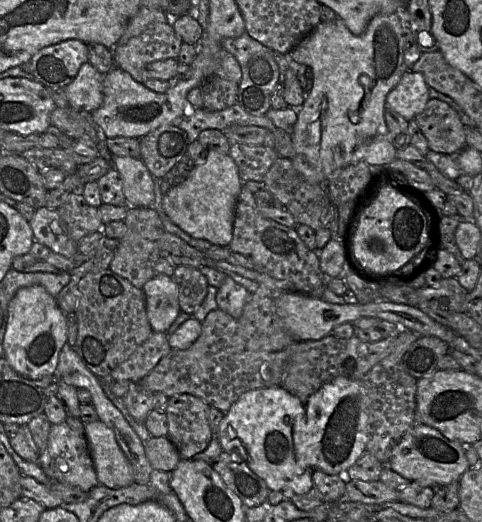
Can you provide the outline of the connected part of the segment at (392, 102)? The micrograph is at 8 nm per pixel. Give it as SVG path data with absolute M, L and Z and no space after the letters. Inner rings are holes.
M406 70L398 84L386 96L386 106L407 121L423 111L430 99L429 87L423 74Z

